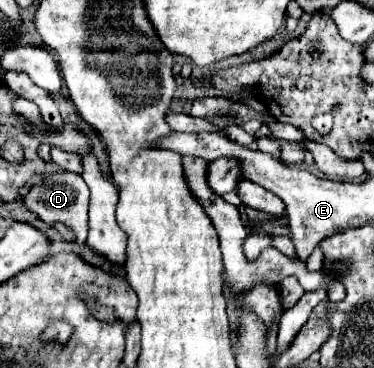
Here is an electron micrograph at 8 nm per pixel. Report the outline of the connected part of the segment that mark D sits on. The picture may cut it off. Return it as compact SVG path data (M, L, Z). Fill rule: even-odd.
M58 172L50 176L42 186L34 186L28 196L24 196L24 204L28 210L38 214L44 222L54 224L54 222L64 222L76 232L76 242L84 244L86 242L86 232L88 232L88 186L82 178L82 174L76 172Z

